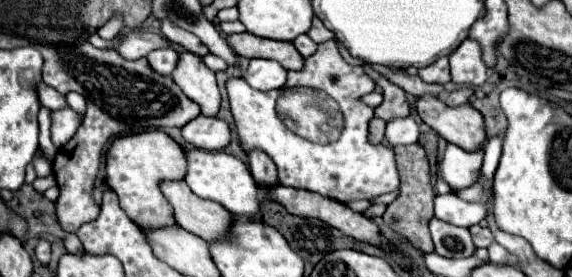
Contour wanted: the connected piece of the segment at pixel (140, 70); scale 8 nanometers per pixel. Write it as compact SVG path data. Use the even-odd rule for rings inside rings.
M91 43L71 47L39 47L45 65L43 81L59 93L77 91L87 99L87 111L77 133L57 151L53 159L53 175L61 191L57 199L57 221L63 231L77 233L77 229L99 215L91 191L101 167L101 157L111 139L139 127L183 127L201 111L171 77L159 75L151 69L147 57L129 61L115 49L97 49ZM63 89L63 91L61 91Z

